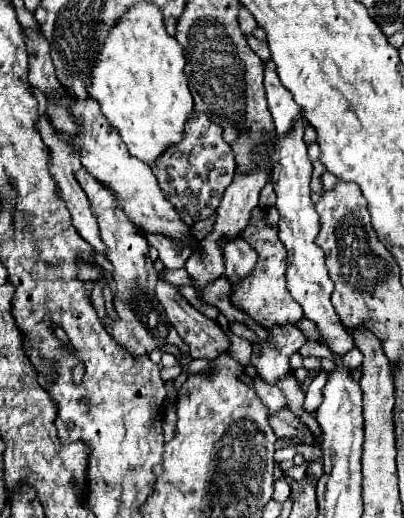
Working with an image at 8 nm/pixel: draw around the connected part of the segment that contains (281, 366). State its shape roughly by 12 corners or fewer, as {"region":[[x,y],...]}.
{"region":[[294,324],[272,326],[254,346],[252,364],[264,382],[288,376],[290,354],[306,344]]}

